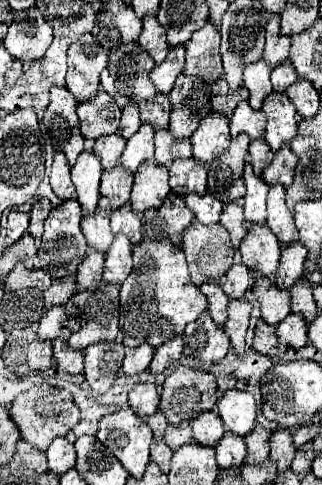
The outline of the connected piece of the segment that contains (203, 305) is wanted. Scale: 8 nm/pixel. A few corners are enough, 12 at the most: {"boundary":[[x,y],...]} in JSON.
{"boundary":[[171,239],[133,247],[123,343],[163,345],[207,311]]}

